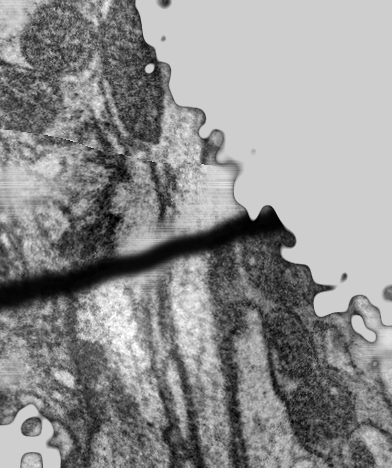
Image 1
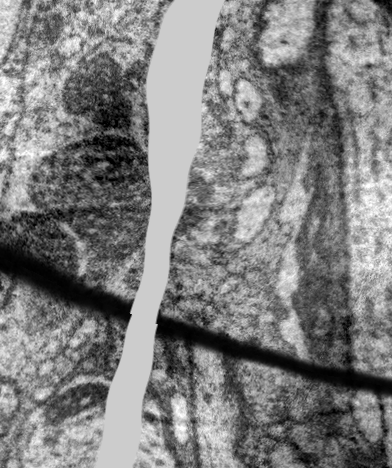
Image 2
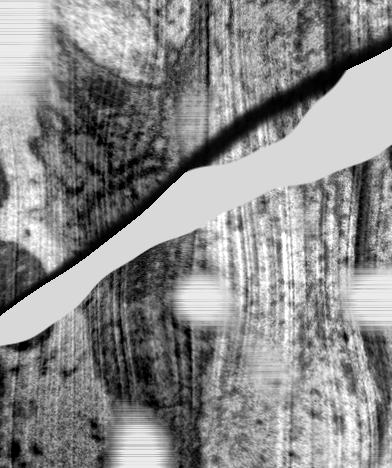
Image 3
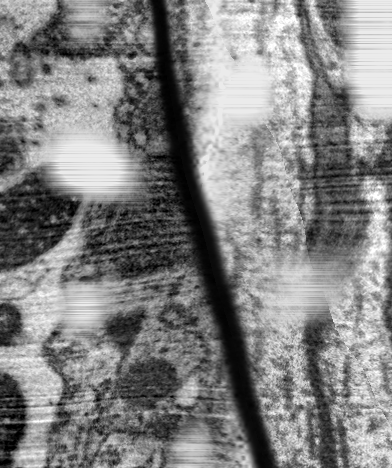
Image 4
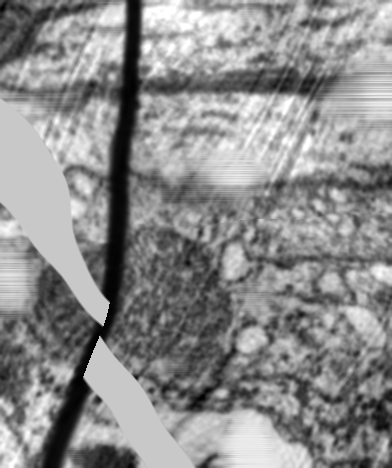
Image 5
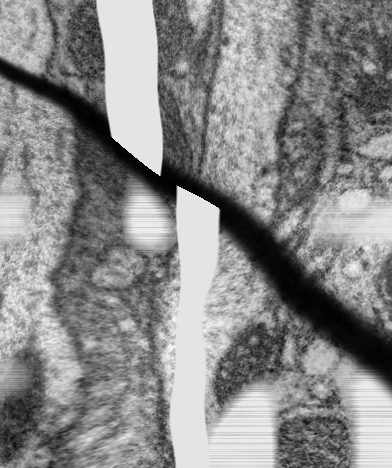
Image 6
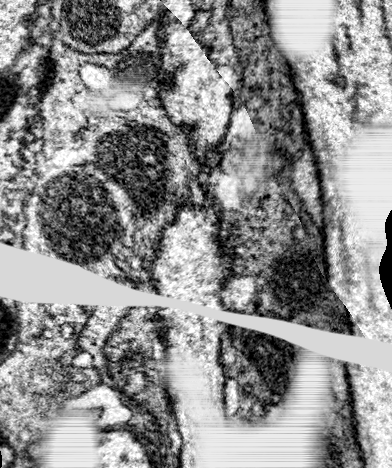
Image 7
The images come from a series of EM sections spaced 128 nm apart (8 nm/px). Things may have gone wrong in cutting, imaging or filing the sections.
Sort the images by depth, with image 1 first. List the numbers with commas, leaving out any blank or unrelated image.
1, 6, 7, 2, 5, 4, 3

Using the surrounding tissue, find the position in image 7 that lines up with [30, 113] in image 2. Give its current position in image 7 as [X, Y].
[80, 94]

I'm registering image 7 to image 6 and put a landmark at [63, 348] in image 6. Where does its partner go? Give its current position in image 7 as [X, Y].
[268, 31]

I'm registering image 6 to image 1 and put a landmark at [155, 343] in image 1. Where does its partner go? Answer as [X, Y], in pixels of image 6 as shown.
[277, 148]

